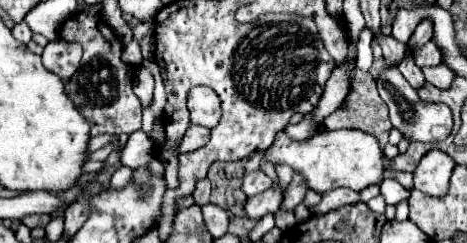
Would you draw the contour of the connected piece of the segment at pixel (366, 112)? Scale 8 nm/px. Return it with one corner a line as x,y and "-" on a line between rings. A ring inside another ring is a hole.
353,70
353,84
349,94
339,110
329,114
323,120
323,128
339,130
339,128
359,128
363,132
373,134
381,148
385,148
385,122
387,108
381,100
375,80
369,72

